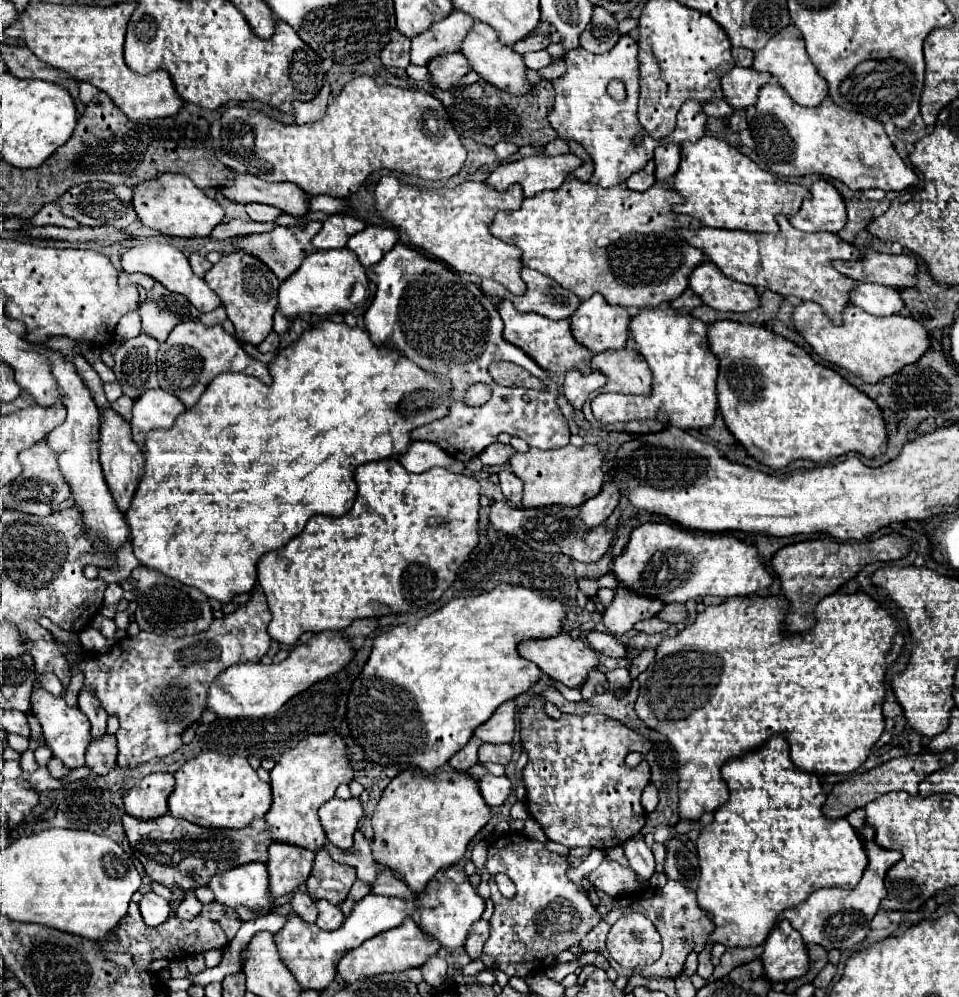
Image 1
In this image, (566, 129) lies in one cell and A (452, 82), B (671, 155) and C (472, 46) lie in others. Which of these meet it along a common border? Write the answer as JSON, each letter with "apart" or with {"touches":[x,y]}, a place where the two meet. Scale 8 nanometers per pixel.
{"A":"apart","B":{"touches":[654,150]},"C":"apart"}

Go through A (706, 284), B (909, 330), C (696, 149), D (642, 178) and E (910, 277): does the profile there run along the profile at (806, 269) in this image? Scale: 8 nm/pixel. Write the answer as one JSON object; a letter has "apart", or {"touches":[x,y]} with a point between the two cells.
{"A":{"touches":[729,277]},"B":{"touches":[820,307]},"C":{"touches":[749,231]},"D":"apart","E":{"touches":[846,260]}}

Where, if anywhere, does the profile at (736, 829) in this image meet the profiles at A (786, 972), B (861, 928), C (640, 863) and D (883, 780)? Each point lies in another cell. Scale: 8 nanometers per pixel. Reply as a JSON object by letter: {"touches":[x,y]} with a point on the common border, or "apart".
{"A":{"touches":[769,933]},"B":{"touches":[832,887]},"C":"apart","D":{"touches":[829,817]}}

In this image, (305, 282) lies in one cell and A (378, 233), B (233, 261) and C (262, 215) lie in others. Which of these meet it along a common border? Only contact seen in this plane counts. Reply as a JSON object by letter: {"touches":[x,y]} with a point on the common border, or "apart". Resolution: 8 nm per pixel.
{"A":{"touches":[357,257]},"B":{"touches":[277,294]},"C":"apart"}

